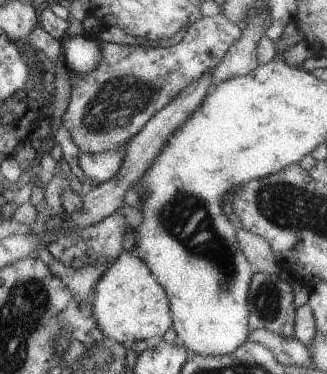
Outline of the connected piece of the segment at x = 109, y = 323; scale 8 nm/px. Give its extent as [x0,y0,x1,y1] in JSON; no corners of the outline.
[92,251,173,351]

